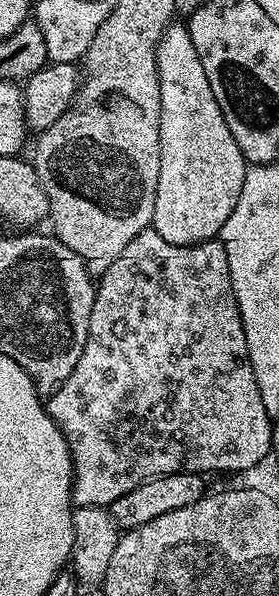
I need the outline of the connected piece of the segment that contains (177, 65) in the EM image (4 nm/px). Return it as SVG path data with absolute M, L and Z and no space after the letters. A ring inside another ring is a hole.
M171 23L166 26L161 41L158 42L158 82L160 83L160 179L156 183L156 203L152 228L158 232L160 239L168 239L168 243L177 245L198 245L202 241L217 238L222 232L222 225L232 215L232 207L236 207L236 199L240 199L240 191L244 187L244 179L248 162L246 156L236 147L236 139L232 139L232 131L228 131L228 123L224 123L224 115L220 111L220 103L216 103L216 95L212 95L212 87L208 83L208 75L204 75L204 63L200 63L200 55L196 55L196 47L190 38L189 28L185 24Z

